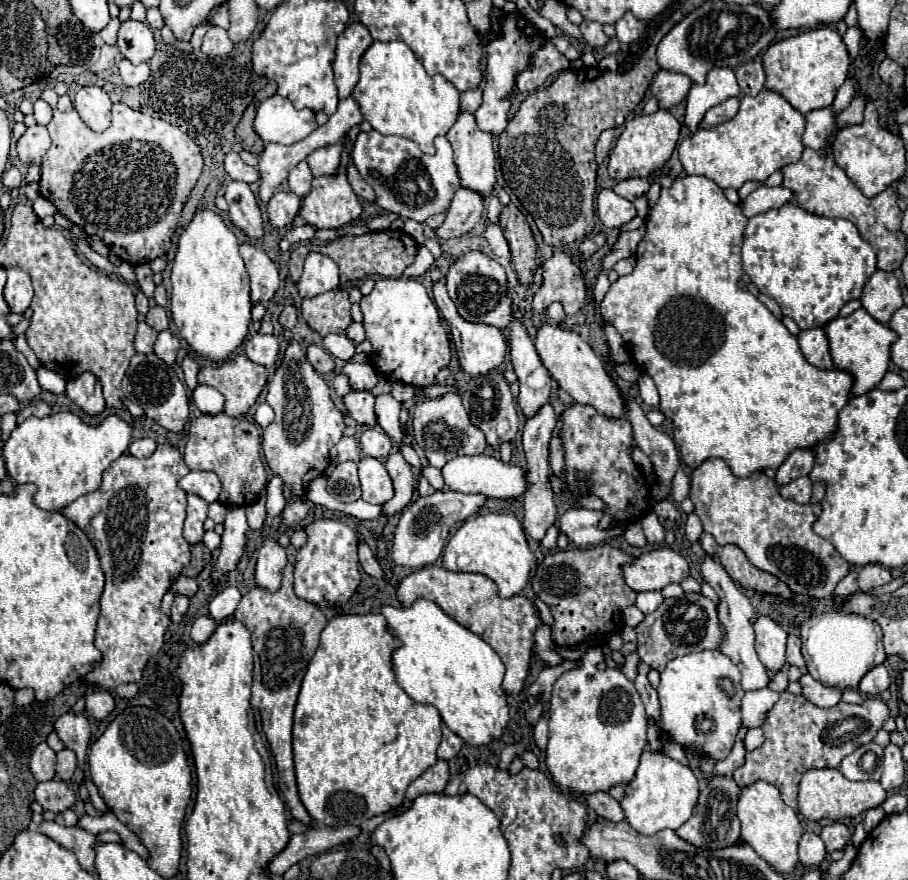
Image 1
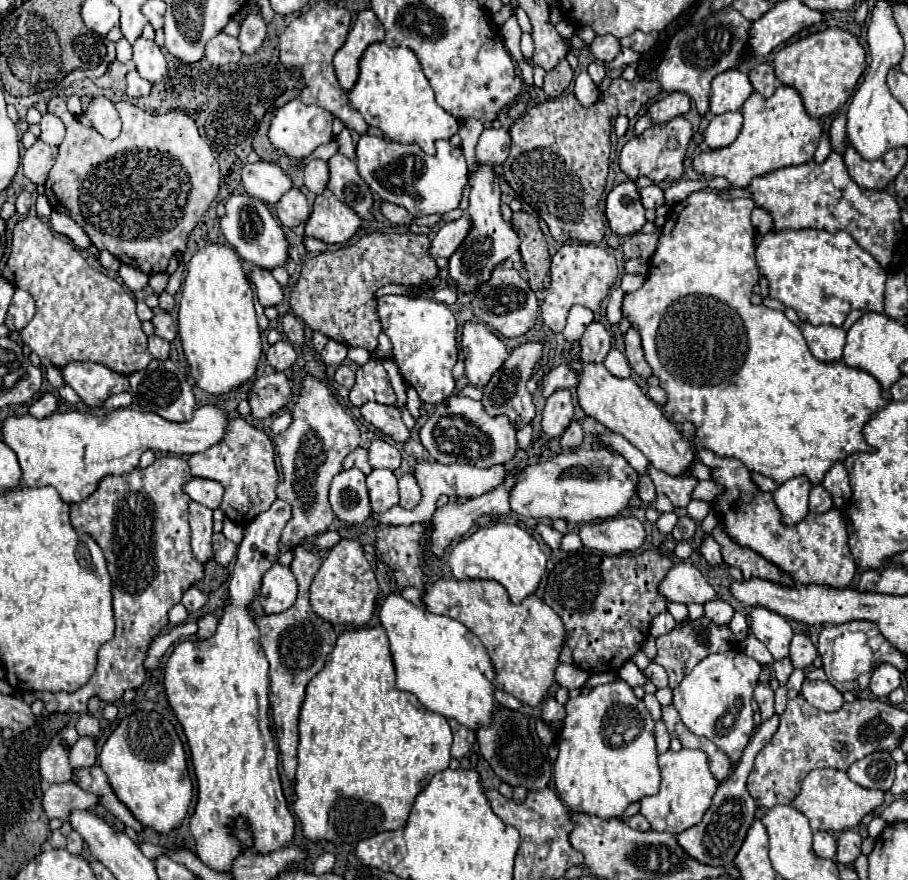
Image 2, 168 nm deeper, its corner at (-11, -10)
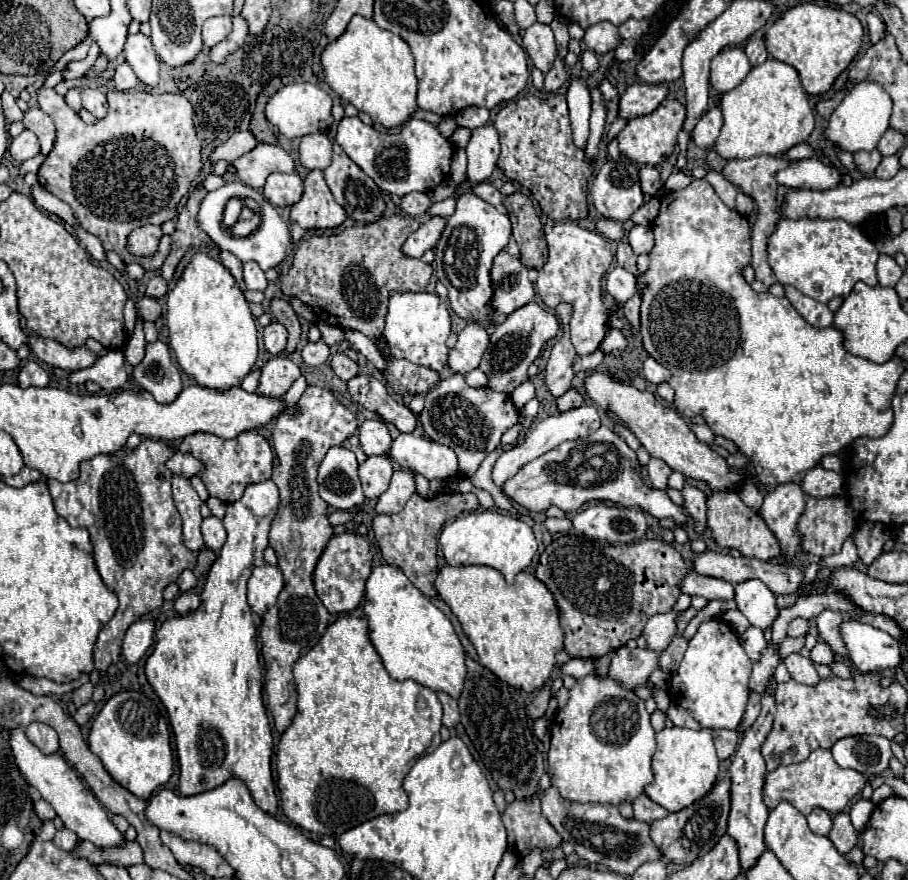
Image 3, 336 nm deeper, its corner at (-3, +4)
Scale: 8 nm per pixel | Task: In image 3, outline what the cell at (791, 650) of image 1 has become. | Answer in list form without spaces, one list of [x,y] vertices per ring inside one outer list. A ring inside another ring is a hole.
[[[796,618],[788,624],[788,636],[798,638],[798,636],[806,636],[808,634],[808,622],[804,618]]]

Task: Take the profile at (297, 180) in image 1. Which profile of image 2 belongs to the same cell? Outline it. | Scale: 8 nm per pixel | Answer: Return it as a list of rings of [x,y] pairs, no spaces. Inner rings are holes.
[[[310,160],[304,170],[304,182],[312,194],[320,194],[328,184],[328,162],[326,160]]]

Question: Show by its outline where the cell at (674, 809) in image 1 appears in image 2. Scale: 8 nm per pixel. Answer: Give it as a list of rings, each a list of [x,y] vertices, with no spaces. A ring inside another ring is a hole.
[[[682,748],[678,752],[666,750],[658,756],[658,764],[662,770],[662,786],[656,796],[646,796],[640,800],[642,814],[650,822],[650,826],[658,832],[670,832],[680,834],[686,828],[698,824],[704,816],[704,812],[712,804],[712,796],[718,788],[718,780],[710,772],[708,766],[708,754],[702,750],[688,750]]]

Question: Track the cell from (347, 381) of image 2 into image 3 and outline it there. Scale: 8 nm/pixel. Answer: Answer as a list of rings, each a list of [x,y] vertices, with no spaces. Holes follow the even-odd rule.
[[[340,352],[340,354],[332,356],[330,366],[332,366],[334,374],[336,374],[336,376],[340,376],[342,380],[350,380],[350,378],[354,378],[354,376],[358,374],[358,364],[356,364],[354,360],[350,360],[344,352]]]

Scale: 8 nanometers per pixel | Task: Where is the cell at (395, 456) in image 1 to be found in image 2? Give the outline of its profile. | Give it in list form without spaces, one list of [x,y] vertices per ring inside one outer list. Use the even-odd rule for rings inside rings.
[[[404,474],[400,478],[400,506],[404,510],[412,510],[420,502],[420,488],[412,474]]]

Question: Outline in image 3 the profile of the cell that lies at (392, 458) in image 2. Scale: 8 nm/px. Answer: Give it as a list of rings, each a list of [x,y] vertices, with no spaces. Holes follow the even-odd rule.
[[[366,420],[358,428],[358,438],[360,446],[366,456],[376,456],[376,454],[388,454],[392,438],[382,420]]]

